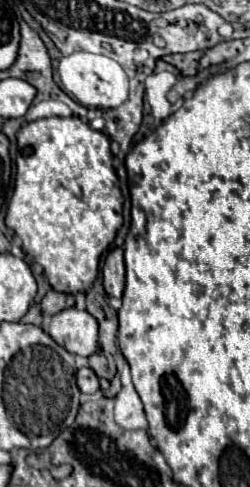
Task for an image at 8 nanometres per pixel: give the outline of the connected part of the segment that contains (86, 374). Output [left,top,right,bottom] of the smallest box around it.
[77,368,99,394]

